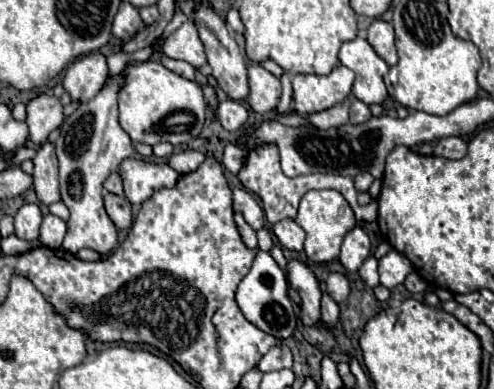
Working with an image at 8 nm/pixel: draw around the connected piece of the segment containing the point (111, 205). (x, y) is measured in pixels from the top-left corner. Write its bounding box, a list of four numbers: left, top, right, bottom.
[105,194,133,230]

